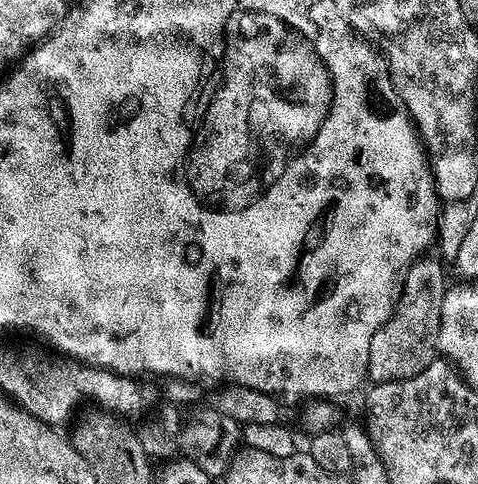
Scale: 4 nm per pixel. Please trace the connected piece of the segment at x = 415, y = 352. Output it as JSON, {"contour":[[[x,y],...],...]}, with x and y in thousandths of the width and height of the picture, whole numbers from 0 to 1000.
{"contour":[[[879,531],[860,545],[839,597],[839,614],[805,671],[780,688],[780,705],[772,705],[772,750],[768,754],[768,783],[778,793],[839,787],[856,779],[872,779],[889,754],[897,754],[914,740],[918,725],[918,682],[923,680],[923,630],[939,599],[935,568],[927,562],[929,545],[916,533],[893,535]]]}

